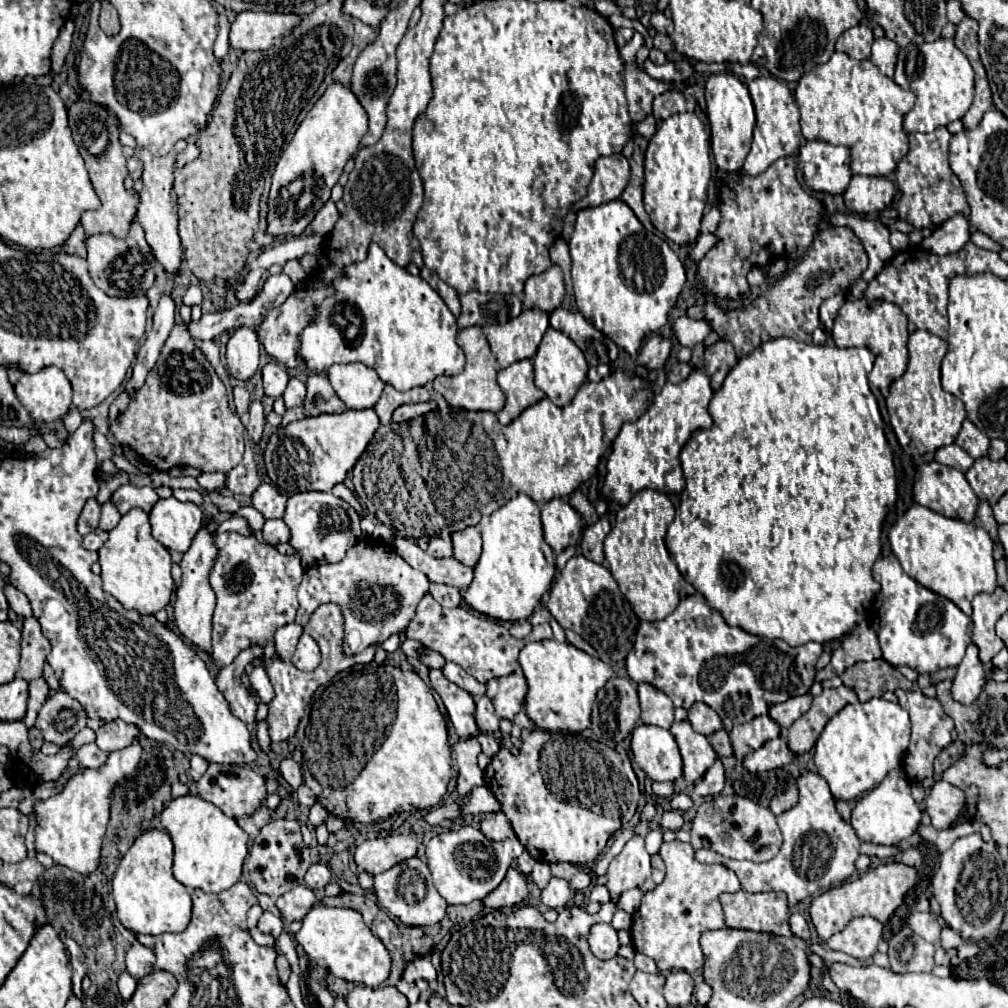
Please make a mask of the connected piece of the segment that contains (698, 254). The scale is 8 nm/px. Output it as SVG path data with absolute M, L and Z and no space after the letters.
M700 234L700 236L698 236L698 242L696 242L696 246L694 246L694 250L690 252L690 258L702 260L704 254L706 254L712 246L716 246L716 244L718 244L716 234Z

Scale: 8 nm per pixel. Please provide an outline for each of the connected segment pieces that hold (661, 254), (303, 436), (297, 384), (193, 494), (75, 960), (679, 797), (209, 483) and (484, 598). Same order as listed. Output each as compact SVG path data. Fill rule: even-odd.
M622 200L580 210L568 246L580 314L634 356L642 338L668 322L668 312L686 284L686 266L664 238L640 224Z
M346 410L344 414L322 414L316 418L302 418L278 428L266 446L264 462L270 482L284 494L298 492L330 492L336 484L342 484L352 472L354 464L366 450L376 428L378 416L368 410Z
M290 378L288 382L288 388L284 392L284 402L288 408L294 408L294 406L302 406L304 400L306 400L306 384L300 380L300 378Z
M174 490L174 498L180 502L192 502L196 506L202 506L202 494L198 490Z
M60 934L60 940L66 944L66 948L70 952L70 964L72 964L72 972L74 972L74 976L72 976L74 994L80 996L82 994L80 982L82 982L82 978L86 974L86 956L84 956L82 948L76 944L76 940L72 940L68 934Z
M674 794L674 796L670 798L670 804L672 804L674 810L680 810L680 812L692 808L692 800L690 800L690 796L686 796L686 794Z
M224 472L200 474L200 476L198 476L198 484L200 484L204 490L208 490L208 492L218 490L218 488L222 488L222 486L226 484L226 474L224 474Z
M516 494L494 514L482 516L478 528L484 550L474 568L474 580L464 594L466 604L476 612L498 620L528 618L542 594L550 590L556 574L554 550L544 540L538 504L526 494Z

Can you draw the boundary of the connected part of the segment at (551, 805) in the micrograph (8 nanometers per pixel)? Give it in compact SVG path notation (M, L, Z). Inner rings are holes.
M534 730L524 738L518 756L500 748L484 770L484 782L532 858L548 864L588 864L622 824L608 766L612 756L608 746L580 734Z

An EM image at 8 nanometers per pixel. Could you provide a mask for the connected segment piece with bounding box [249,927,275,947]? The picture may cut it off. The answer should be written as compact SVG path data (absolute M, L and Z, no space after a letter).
M257 927L249 930L253 940L261 946L275 946L275 938L269 934L262 933Z

